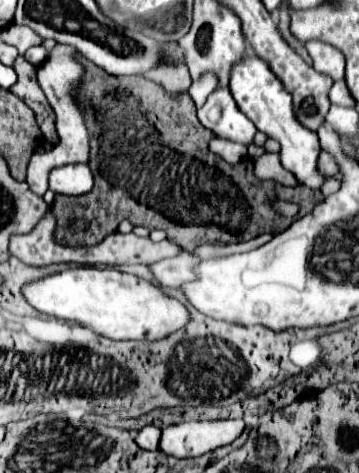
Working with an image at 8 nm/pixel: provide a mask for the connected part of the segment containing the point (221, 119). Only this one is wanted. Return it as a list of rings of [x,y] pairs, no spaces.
[[[219,88],[209,94],[207,102],[203,108],[197,110],[199,120],[205,128],[215,132],[215,136],[239,142],[243,146],[251,148],[253,158],[257,158],[263,150],[263,146],[253,146],[253,136],[257,128],[253,122],[237,108],[229,88]]]

